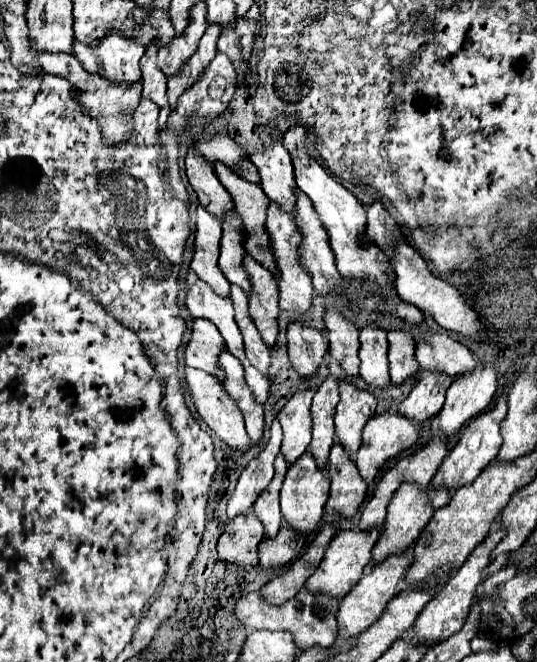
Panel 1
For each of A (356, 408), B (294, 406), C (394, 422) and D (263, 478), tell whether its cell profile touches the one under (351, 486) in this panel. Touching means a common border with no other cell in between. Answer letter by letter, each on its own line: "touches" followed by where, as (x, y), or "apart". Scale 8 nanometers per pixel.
A: touches (343, 448)
B: apart
C: touches (359, 473)
D: apart

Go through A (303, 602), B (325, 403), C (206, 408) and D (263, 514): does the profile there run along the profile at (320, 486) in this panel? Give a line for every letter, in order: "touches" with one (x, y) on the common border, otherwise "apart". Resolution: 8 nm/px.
A: apart
B: touches (315, 461)
C: apart
D: touches (279, 495)

